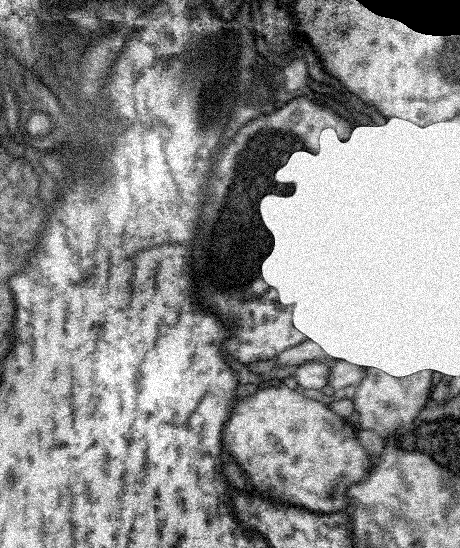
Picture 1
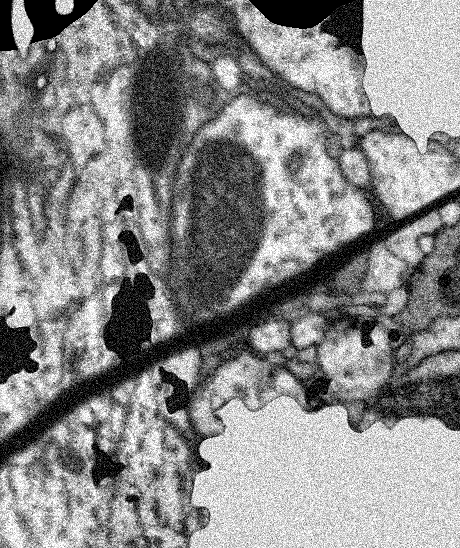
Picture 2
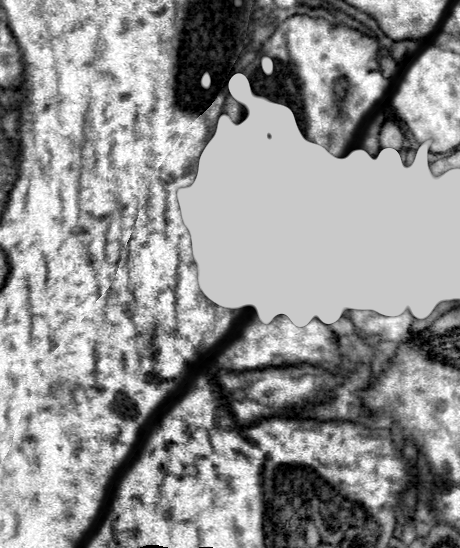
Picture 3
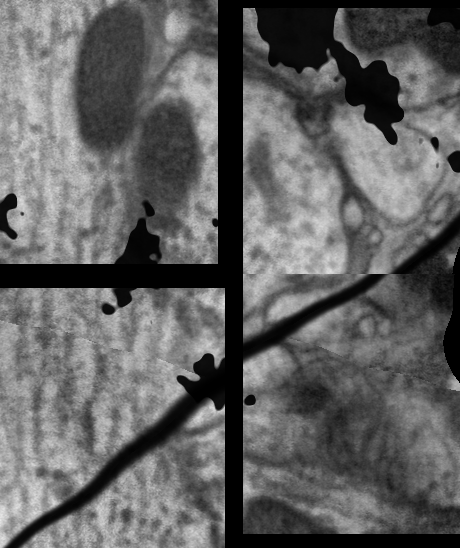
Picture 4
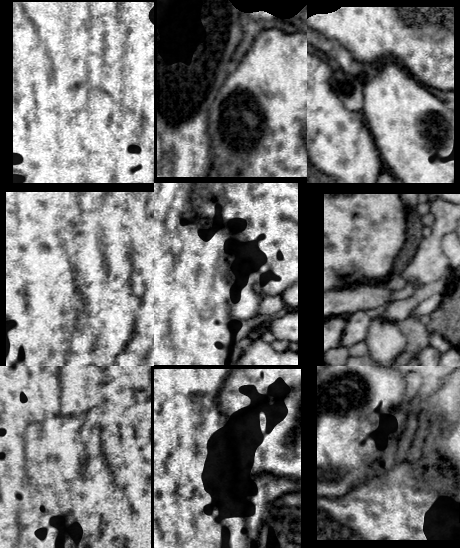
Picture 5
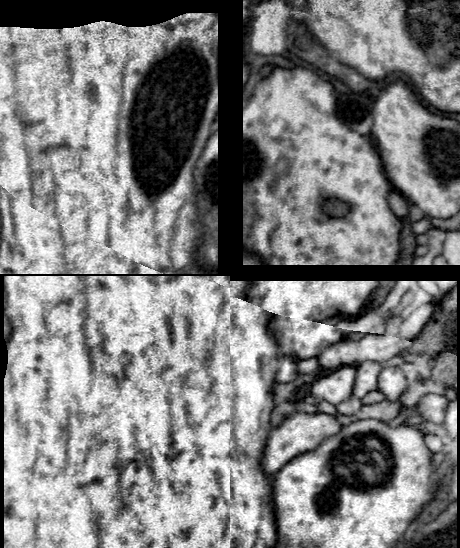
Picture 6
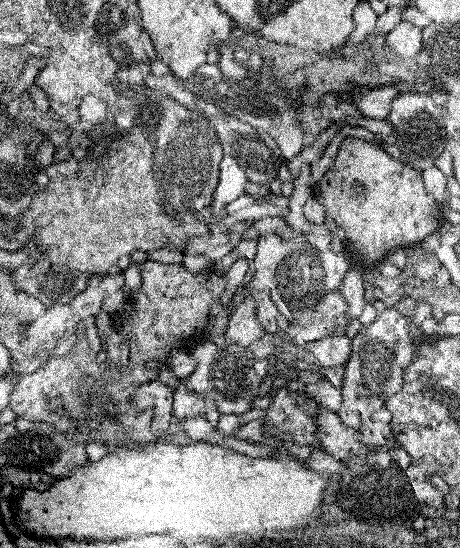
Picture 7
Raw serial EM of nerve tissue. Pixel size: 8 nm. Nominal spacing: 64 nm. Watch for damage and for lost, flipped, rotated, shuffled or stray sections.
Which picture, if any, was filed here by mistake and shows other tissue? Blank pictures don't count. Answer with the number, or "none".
7

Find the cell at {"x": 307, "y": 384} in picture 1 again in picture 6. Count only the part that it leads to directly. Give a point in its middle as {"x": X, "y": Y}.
{"x": 337, "y": 388}

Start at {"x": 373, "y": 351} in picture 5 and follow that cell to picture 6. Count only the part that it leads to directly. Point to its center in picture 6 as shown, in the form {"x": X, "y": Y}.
{"x": 392, "y": 383}

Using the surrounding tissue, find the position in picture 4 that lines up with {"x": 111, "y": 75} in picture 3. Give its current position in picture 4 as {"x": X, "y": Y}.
{"x": 22, "y": 108}

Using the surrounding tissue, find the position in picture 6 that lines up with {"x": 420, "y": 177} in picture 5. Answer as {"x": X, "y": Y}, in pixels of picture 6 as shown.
{"x": 435, "y": 200}

